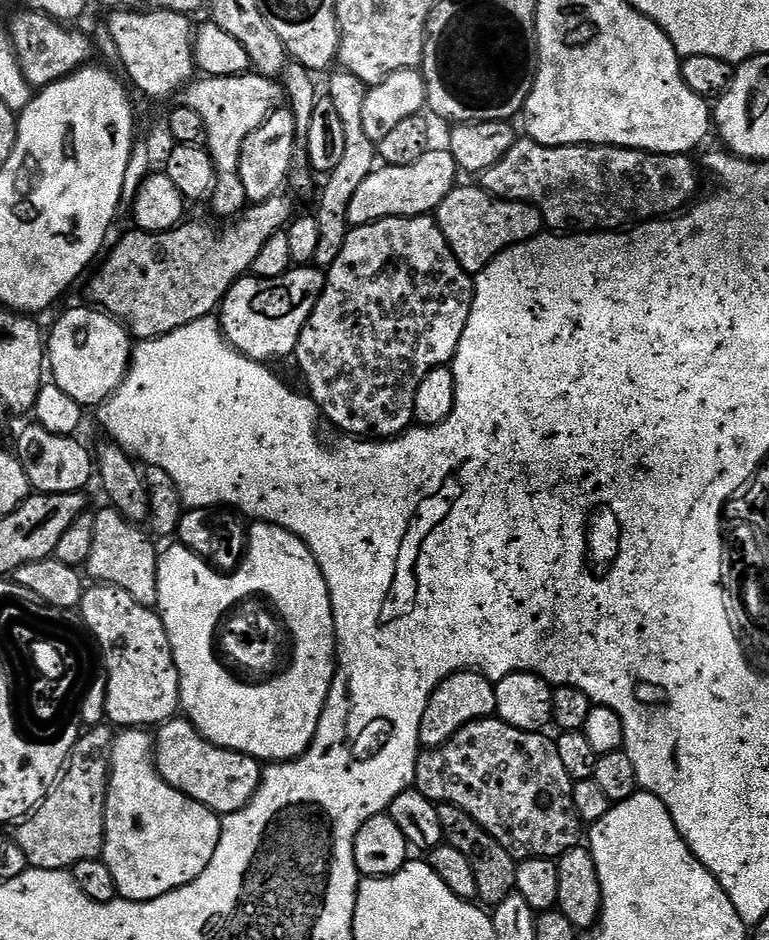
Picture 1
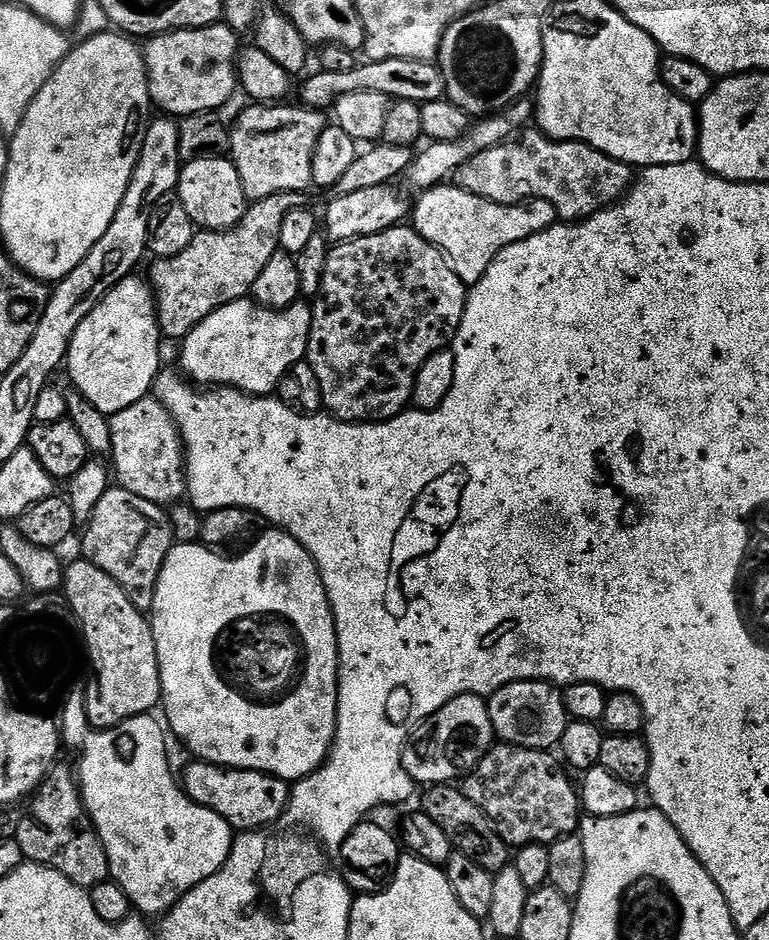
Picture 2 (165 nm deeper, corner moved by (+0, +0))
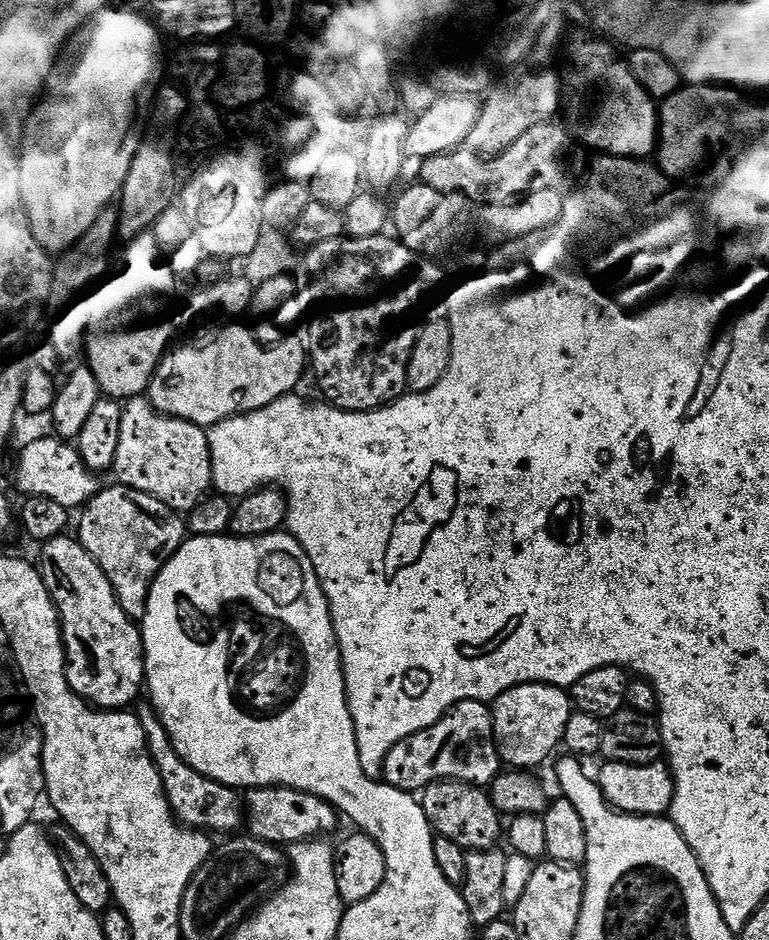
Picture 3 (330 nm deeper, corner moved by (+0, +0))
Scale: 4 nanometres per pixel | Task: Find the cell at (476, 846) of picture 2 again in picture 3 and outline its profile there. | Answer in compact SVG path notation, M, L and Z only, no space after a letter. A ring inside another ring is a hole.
M441 780L423 789L422 803L426 818L432 823L433 833L450 838L450 842L458 842L465 852L495 848L501 843L502 813L492 805L491 795L483 787Z

